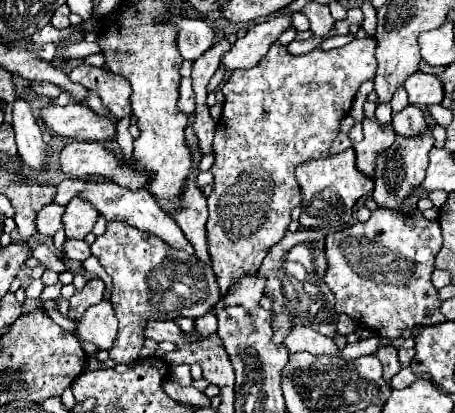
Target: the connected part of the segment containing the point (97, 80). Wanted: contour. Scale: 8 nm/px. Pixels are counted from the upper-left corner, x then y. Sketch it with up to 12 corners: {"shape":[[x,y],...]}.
{"shape":[[80,64],[68,78],[94,90],[116,116],[132,114],[130,86],[104,68]]}

